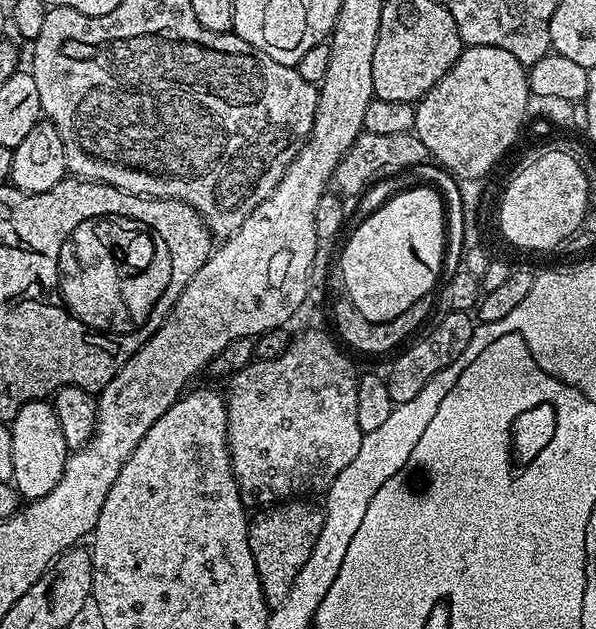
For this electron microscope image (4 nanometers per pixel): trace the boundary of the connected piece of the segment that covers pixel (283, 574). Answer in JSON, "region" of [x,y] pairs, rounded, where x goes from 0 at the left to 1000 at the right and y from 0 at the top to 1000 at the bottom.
{"region":[[[492,792],[482,798],[465,798],[421,822],[416,836],[416,866],[419,881],[426,881],[426,900],[433,906],[433,919],[440,932],[443,954],[451,968],[471,967],[487,951],[487,938],[534,855],[540,849],[544,814],[530,809],[523,798],[510,792]]]}

